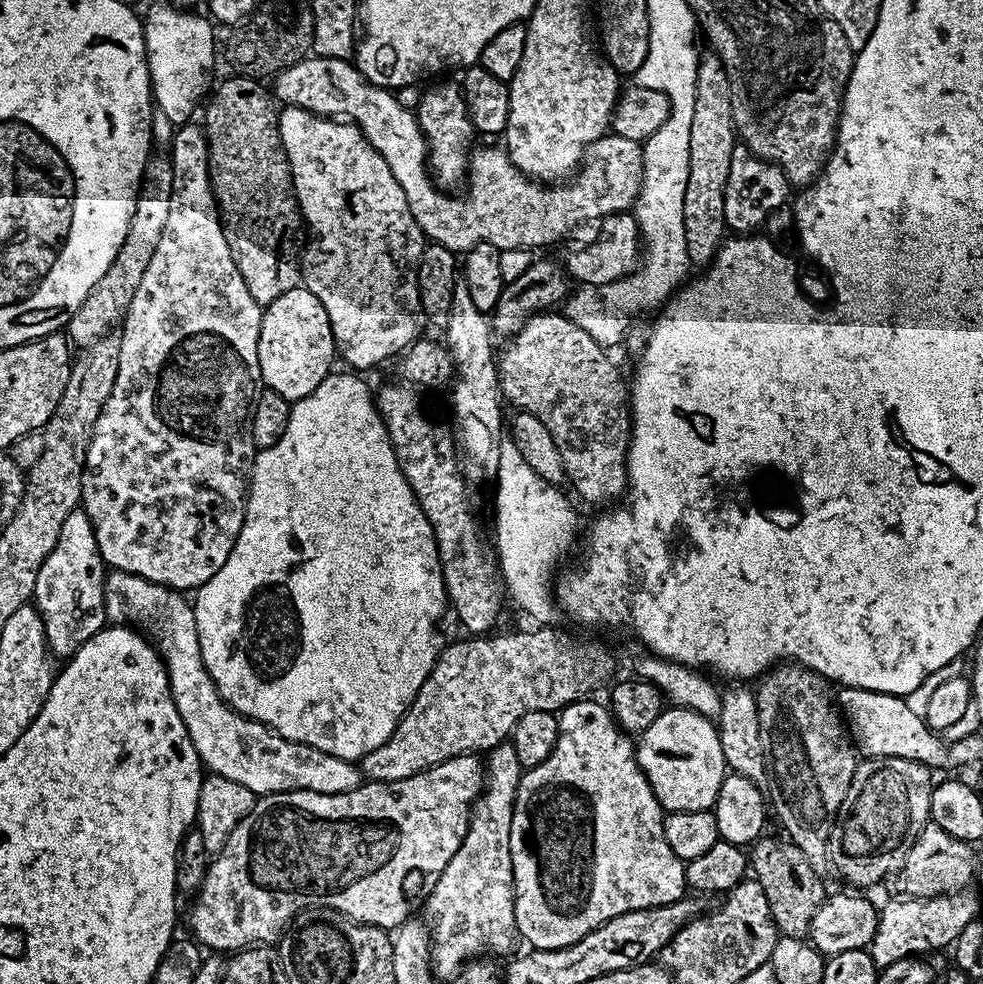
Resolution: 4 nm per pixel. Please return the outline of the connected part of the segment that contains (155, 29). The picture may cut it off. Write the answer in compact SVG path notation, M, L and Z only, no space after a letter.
M164 2L154 3L146 14L144 13L142 23L144 26L144 45L147 50L148 72L151 74L155 107L164 111L165 115L175 126L185 124L193 117L191 115L196 108L196 103L198 103L198 108L203 96L207 93L206 84L214 68L214 60L216 58L215 27L207 17L204 19L194 14L182 12Z

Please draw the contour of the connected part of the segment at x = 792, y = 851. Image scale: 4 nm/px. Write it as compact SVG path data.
M761 838L751 845L750 868L754 873L754 879L760 883L766 894L766 902L770 902L770 914L776 924L777 933L780 936L805 939L818 906L822 906L826 898L821 873L809 862L806 854L798 850L796 844L784 838L781 840Z

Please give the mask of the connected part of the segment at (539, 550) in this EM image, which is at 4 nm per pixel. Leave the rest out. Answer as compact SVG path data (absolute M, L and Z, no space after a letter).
M505 442L500 445L500 457L498 458L498 474L496 475L494 481L494 489L496 488L496 544L494 540L494 550L498 555L498 567L500 569L500 575L502 577L503 583L506 585L507 591L512 592L516 596L524 596L524 612L528 616L533 616L537 621L537 625L544 626L549 623L548 620L552 616L552 604L554 608L554 575L552 576L552 571L556 568L556 563L567 554L572 548L572 539L576 536L576 512L572 509L572 504L567 500L566 497L560 493L561 489L554 484L546 483L542 478L538 476L526 464L525 458L522 458L522 453L514 443Z

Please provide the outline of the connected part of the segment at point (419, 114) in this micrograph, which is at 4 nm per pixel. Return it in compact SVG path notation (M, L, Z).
M459 83L436 84L433 88L425 87L420 104L414 111L416 120L424 131L424 140L428 143L428 166L433 181L441 189L455 189L452 187L459 180L461 183L468 171L468 157L473 147L472 136L474 137L474 129L468 117L464 95L460 93Z

